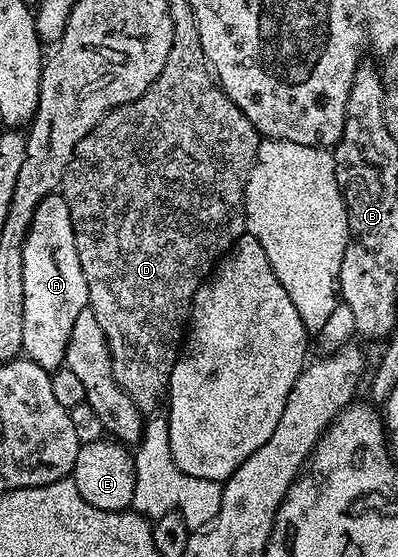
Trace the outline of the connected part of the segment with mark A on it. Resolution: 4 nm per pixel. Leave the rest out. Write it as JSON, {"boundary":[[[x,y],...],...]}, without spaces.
{"boundary":[[[63,195],[42,198],[42,202],[38,202],[38,210],[34,210],[34,218],[22,246],[22,283],[26,289],[23,355],[38,366],[58,369],[64,364],[70,330],[74,330],[78,314],[88,307],[86,278],[82,274],[82,262],[78,262],[70,206],[66,206]]]}

